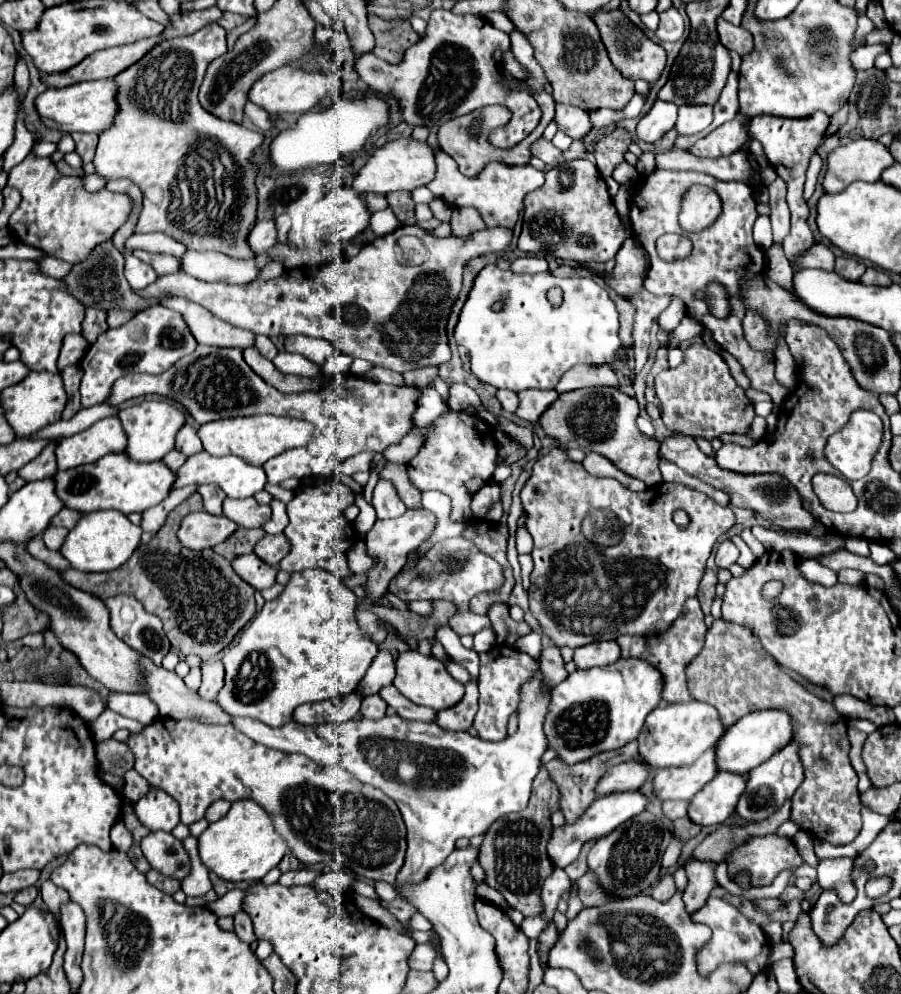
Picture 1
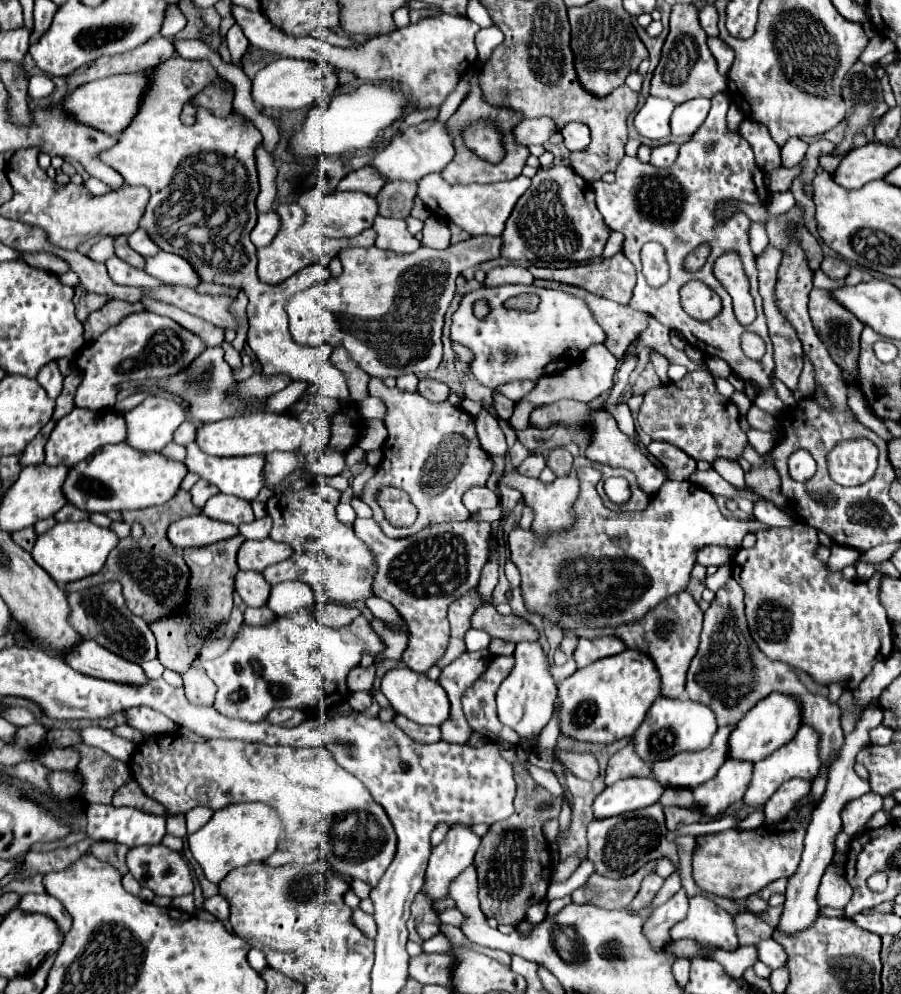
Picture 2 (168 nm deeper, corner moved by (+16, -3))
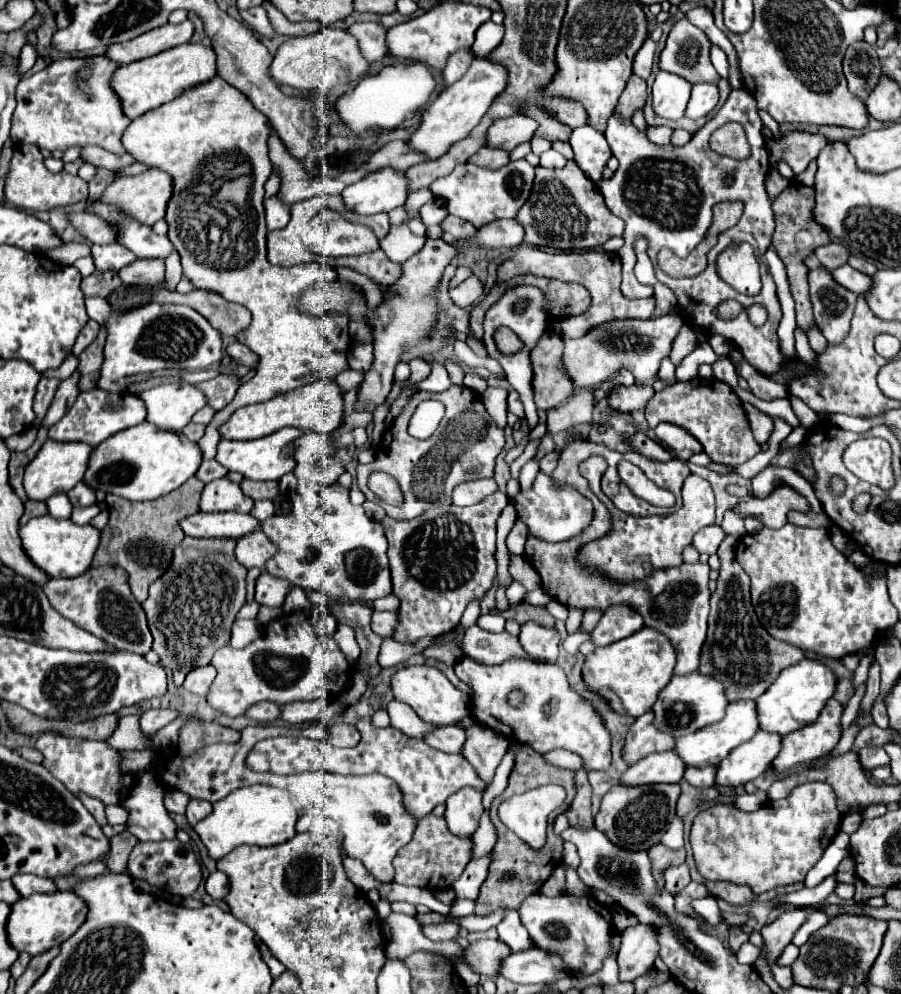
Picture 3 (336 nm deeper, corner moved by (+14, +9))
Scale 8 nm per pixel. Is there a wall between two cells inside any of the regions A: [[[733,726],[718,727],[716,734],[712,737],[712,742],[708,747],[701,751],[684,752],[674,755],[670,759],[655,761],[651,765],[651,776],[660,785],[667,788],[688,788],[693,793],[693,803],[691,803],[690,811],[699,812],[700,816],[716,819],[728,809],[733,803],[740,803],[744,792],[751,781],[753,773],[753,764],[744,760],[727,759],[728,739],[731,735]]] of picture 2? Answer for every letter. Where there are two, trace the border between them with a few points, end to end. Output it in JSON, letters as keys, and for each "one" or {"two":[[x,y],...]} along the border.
{"A":{"two":[[727,759],[713,776],[691,789]]}}

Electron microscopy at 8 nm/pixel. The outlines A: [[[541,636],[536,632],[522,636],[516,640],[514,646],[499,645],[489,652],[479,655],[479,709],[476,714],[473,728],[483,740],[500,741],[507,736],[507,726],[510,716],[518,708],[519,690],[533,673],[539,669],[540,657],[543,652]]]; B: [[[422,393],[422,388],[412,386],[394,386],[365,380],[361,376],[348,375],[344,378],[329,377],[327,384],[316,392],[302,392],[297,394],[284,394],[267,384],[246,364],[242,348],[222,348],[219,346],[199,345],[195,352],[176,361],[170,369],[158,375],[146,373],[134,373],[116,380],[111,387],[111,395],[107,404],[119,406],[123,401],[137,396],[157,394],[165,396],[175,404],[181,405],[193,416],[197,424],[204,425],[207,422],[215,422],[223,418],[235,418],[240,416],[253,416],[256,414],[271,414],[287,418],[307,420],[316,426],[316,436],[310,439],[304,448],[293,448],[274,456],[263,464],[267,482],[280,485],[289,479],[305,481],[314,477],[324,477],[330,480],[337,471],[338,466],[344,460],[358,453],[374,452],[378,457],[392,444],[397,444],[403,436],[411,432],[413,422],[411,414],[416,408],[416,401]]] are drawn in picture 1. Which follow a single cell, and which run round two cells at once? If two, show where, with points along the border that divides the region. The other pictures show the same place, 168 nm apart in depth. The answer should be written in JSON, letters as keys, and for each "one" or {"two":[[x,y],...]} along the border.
{"A":{"two":[[512,646],[530,656],[537,663]]},"B":"one"}

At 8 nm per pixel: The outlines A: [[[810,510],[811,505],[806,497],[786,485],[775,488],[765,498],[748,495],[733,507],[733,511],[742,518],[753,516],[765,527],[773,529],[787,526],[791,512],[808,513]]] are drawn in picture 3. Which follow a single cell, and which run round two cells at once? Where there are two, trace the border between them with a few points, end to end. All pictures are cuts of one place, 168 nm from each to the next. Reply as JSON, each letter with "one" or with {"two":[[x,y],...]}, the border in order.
{"A":"one"}

